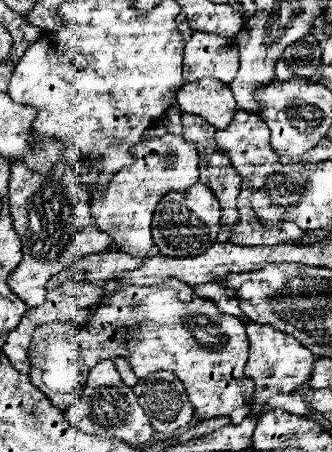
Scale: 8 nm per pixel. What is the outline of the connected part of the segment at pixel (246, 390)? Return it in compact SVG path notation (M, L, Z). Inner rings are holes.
M168 280L166 284L156 286L122 286L112 296L104 296L104 300L98 304L92 318L84 326L72 322L42 324L32 334L28 356L30 382L38 390L42 390L58 410L70 408L76 398L80 398L86 376L98 362L114 358L126 358L138 378L144 378L156 370L174 372L184 382L194 412L202 420L232 416L232 424L240 424L248 416L254 402L254 386L244 376L244 364L248 360L248 336L244 322L236 316L222 314L212 302L196 296L190 284L184 284L180 280Z

